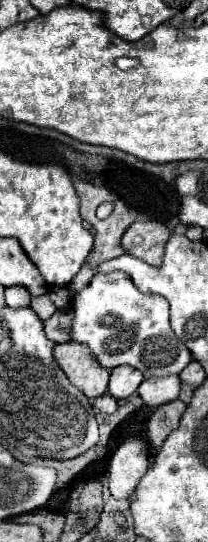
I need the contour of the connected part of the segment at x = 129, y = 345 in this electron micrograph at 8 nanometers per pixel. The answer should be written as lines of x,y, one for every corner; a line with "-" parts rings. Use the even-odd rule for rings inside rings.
123,271
97,273
87,287
71,299
73,325
71,325
71,341
83,343
89,347
91,355
105,369
113,369
119,365
131,365
143,373
143,377
163,377
163,375
179,375
191,363
191,351
183,347
183,341
177,339
169,325
169,307
167,299
159,295
145,295
133,283
129,275

